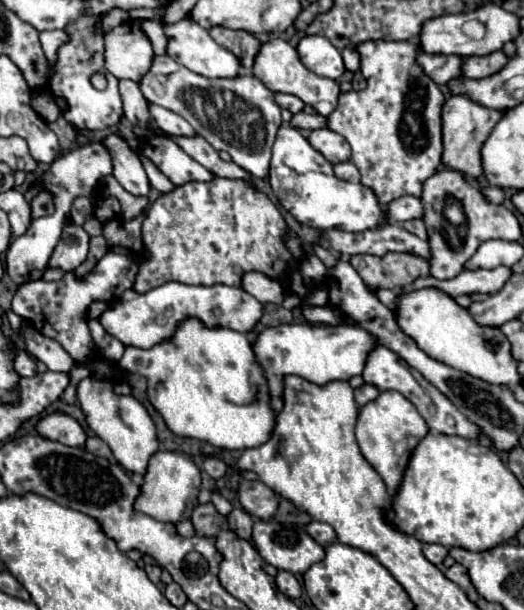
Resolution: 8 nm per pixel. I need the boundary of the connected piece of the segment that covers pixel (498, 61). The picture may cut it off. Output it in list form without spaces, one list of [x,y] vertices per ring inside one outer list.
[[[493,51],[491,55],[483,55],[483,57],[465,57],[461,71],[465,77],[471,79],[481,79],[487,75],[493,75],[495,71],[503,69],[503,65],[507,63],[507,57],[503,51]]]

